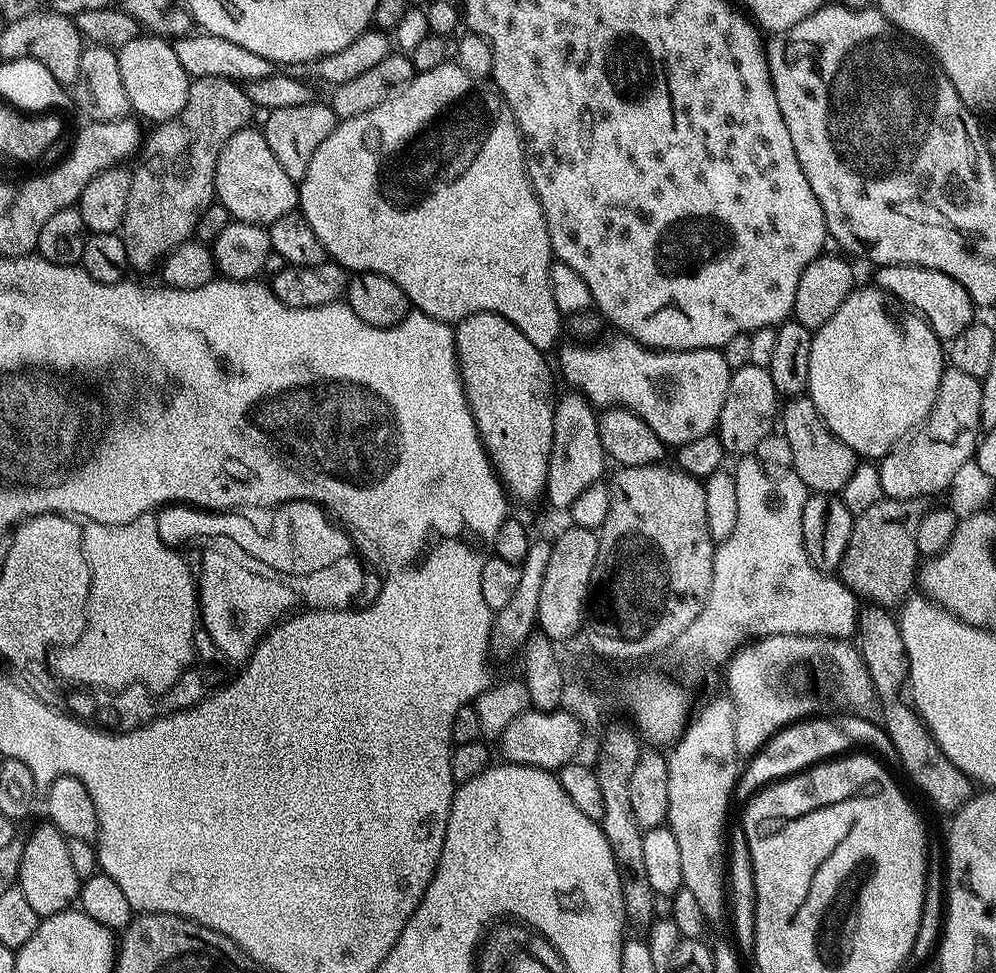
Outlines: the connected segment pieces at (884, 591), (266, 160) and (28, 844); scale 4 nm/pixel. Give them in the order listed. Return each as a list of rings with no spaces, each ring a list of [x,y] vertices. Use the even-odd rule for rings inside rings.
[[[885,498],[874,502],[870,510],[855,517],[850,530],[850,542],[838,569],[838,579],[869,605],[880,605],[887,610],[903,605],[918,584],[918,561],[921,559],[918,522],[922,522],[929,507],[929,501],[924,498]]]
[[[249,126],[238,130],[238,134],[230,137],[226,142],[226,146],[222,146],[222,154],[218,154],[215,199],[222,206],[226,206],[228,215],[232,220],[267,226],[278,218],[282,218],[282,214],[297,211],[300,189],[297,181],[291,180],[286,175],[286,170],[282,170],[278,158],[274,158],[274,153],[271,152],[270,145],[266,143],[263,131],[259,127]]]
[[[43,822],[24,840],[24,857],[20,867],[18,886],[30,902],[36,915],[43,918],[71,909],[80,895],[82,881],[74,874],[70,862],[68,837],[61,834],[50,822]]]

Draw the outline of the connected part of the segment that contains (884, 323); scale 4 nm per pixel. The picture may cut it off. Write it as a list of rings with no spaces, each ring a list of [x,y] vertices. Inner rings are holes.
[[[869,286],[869,288],[860,287],[853,287],[851,294],[846,298],[846,302],[842,302],[842,306],[838,306],[838,310],[834,313],[834,318],[830,318],[830,322],[826,322],[821,328],[815,329],[812,345],[810,346],[810,374],[808,375],[808,391],[806,395],[812,399],[818,414],[824,419],[828,429],[839,440],[846,442],[846,446],[850,446],[850,450],[854,450],[857,457],[867,458],[869,461],[876,462],[887,456],[905,438],[911,437],[919,429],[920,425],[927,420],[936,401],[938,386],[942,382],[942,374],[946,367],[946,352],[942,347],[942,341],[938,339],[932,327],[919,314],[899,316],[896,313],[896,308],[898,309],[897,301],[889,296],[887,292],[875,286]]]

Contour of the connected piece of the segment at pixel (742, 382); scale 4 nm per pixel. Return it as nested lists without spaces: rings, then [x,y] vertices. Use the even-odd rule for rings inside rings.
[[[747,364],[733,371],[730,386],[726,390],[726,402],[722,402],[722,414],[718,425],[718,435],[725,453],[739,458],[755,453],[756,447],[767,438],[778,424],[778,393],[774,378],[770,378],[767,368]]]

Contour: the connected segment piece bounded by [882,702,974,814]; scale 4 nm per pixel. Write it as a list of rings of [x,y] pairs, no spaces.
[[[894,702],[884,710],[882,725],[890,736],[899,754],[899,767],[947,814],[955,813],[973,796],[974,781],[962,770],[958,770],[944,754],[925,727],[924,721],[916,715],[907,703]]]

